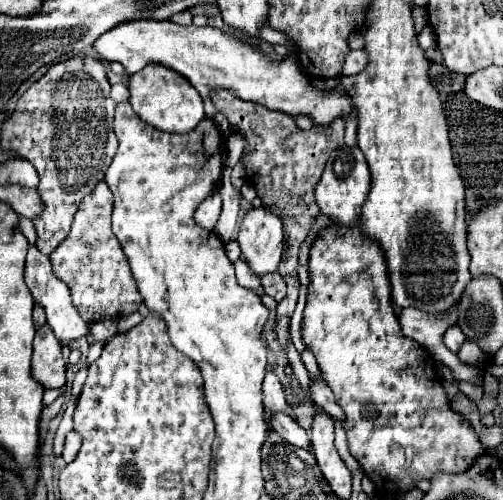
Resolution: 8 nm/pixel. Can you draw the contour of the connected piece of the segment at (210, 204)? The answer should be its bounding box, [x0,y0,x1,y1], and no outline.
[194,193,222,231]

